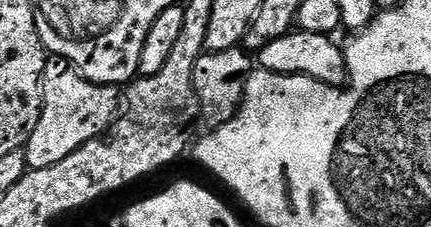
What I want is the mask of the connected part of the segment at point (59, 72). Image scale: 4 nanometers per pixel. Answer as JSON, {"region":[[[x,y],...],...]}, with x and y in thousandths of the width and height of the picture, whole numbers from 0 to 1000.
{"region":[[[111,256],[100,326],[100,493],[58,652],[65,740],[114,744],[114,727],[151,709],[160,674],[237,595],[267,537],[278,485],[281,419],[269,388],[193,344],[155,260]]]}

